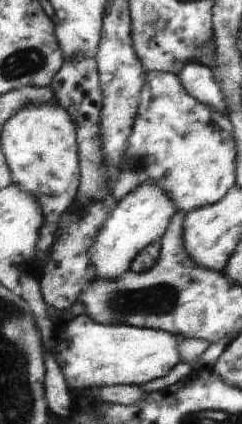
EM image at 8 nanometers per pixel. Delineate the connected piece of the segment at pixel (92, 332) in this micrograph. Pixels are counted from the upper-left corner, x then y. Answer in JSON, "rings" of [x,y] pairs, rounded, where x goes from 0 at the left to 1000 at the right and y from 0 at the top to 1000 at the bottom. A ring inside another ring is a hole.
{"rings":[[[351,741],[281,757],[240,781],[236,802],[211,830],[269,882],[277,910],[306,925],[426,910],[587,910],[682,892],[752,854],[736,802],[698,781],[417,764]]]}

